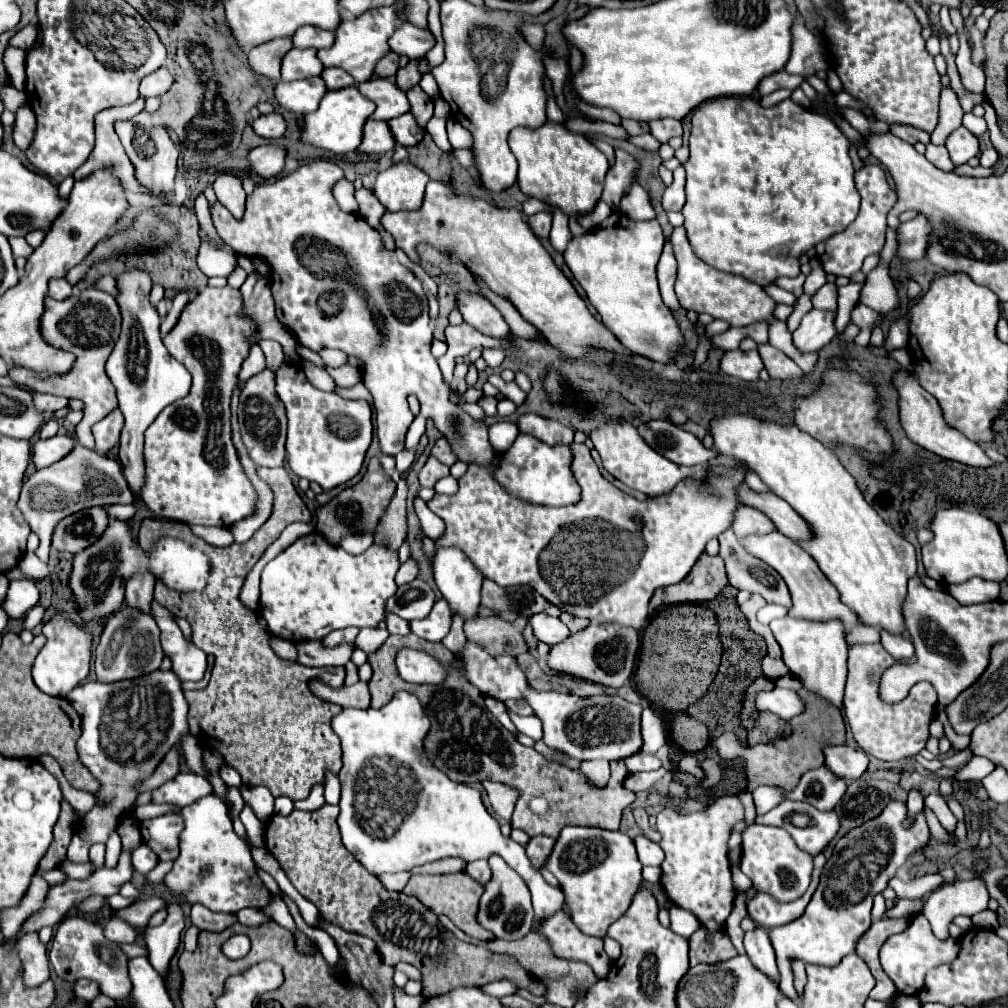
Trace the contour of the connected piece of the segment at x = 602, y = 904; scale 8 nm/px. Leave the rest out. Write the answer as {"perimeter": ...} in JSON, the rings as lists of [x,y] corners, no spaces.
{"perimeter":[[[564,827],[544,867],[560,881],[560,889],[566,897],[564,905],[570,909],[574,925],[582,933],[594,937],[606,935],[608,927],[628,911],[634,895],[644,883],[634,841],[626,833],[596,827]]]}

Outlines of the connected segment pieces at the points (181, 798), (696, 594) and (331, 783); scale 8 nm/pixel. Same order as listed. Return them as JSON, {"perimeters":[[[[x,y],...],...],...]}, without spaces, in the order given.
{"perimeters":[[[[178,773],[152,791],[152,803],[168,803],[174,807],[186,807],[200,797],[212,795],[212,783],[194,773]]],[[[704,553],[684,581],[672,587],[658,589],[650,601],[650,607],[658,609],[660,605],[676,605],[676,603],[708,603],[726,585],[728,577],[724,559],[720,555],[710,557],[708,553]]],[[[328,773],[326,783],[324,783],[324,795],[326,795],[328,805],[338,805],[338,801],[340,801],[340,781],[338,781],[336,775]]]]}

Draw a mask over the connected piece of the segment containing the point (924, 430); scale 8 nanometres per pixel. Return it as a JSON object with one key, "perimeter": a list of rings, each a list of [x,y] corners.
{"perimeter":[[[900,371],[894,377],[894,385],[900,393],[900,401],[898,401],[898,405],[900,405],[900,423],[902,423],[904,431],[908,433],[908,437],[914,443],[918,443],[920,447],[926,447],[928,451],[940,455],[942,459],[958,461],[962,465],[970,465],[970,467],[992,467],[994,465],[994,461],[984,453],[984,449],[978,443],[966,439],[964,433],[960,433],[958,429],[954,429],[946,423],[938,401],[932,395],[928,395],[928,391],[924,391],[920,387],[920,383],[914,375],[908,375],[906,371]]]}

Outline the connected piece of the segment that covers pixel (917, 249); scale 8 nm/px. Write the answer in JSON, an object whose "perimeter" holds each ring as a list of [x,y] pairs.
{"perimeter":[[[918,215],[916,219],[902,223],[898,229],[898,255],[902,259],[926,257],[930,235],[932,235],[932,225],[926,219],[926,215]]]}

